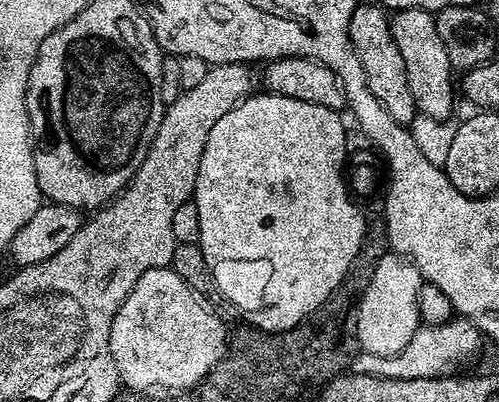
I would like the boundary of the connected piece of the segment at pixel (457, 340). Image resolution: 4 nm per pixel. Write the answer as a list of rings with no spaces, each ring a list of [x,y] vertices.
[[[452,317],[447,322],[433,325],[420,325],[409,337],[408,344],[399,355],[368,355],[359,353],[354,356],[353,367],[366,375],[389,377],[390,379],[433,379],[450,372],[450,367],[458,359],[467,359],[479,347],[479,330],[468,319]]]

